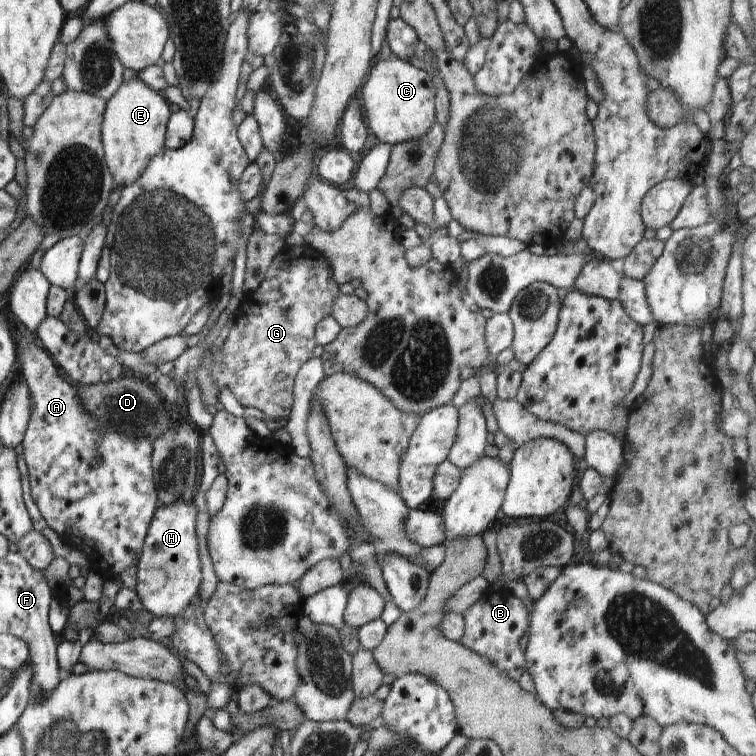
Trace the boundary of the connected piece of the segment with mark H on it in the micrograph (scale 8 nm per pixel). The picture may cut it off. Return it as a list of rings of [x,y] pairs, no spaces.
[[[176,501],[171,505],[157,508],[150,521],[138,561],[135,591],[143,608],[156,617],[170,616],[175,620],[180,613],[183,613],[190,601],[199,594],[202,569],[195,529],[198,511],[193,501]]]

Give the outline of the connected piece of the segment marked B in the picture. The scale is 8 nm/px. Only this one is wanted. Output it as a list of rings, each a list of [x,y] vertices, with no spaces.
[[[490,585],[483,592],[482,598],[462,614],[465,627],[459,643],[486,657],[500,672],[517,681],[527,669],[526,657],[520,648],[520,638],[529,629],[528,611],[509,589],[496,590]]]

